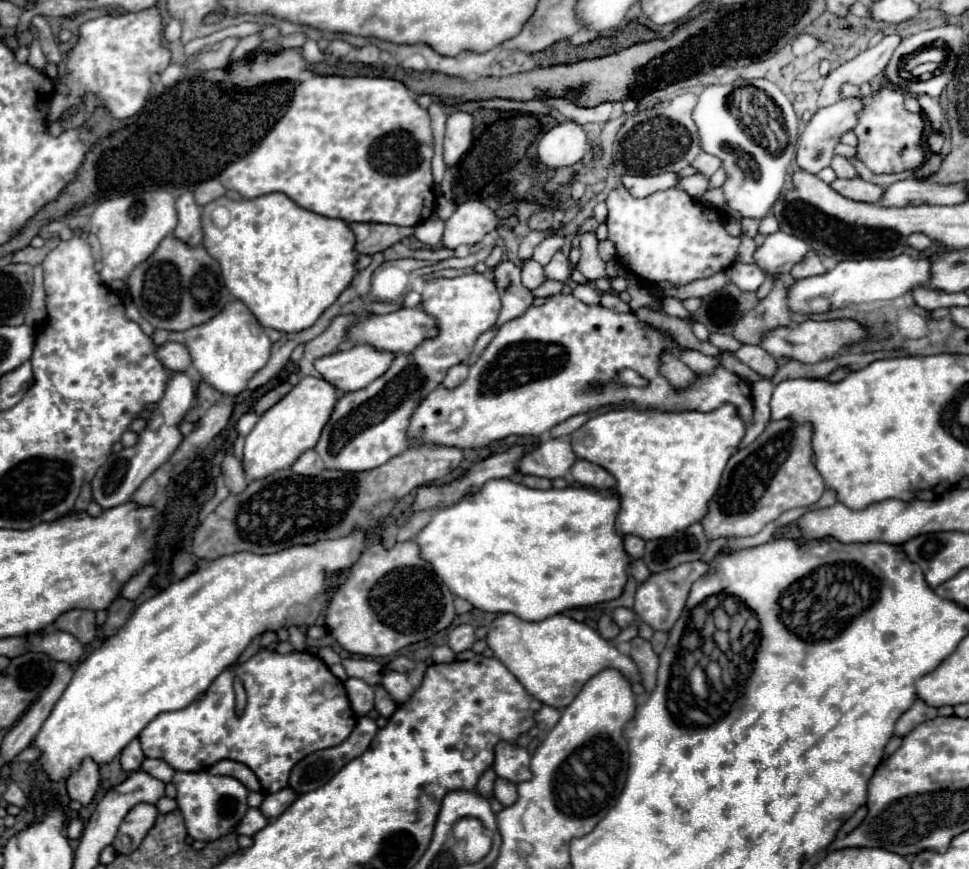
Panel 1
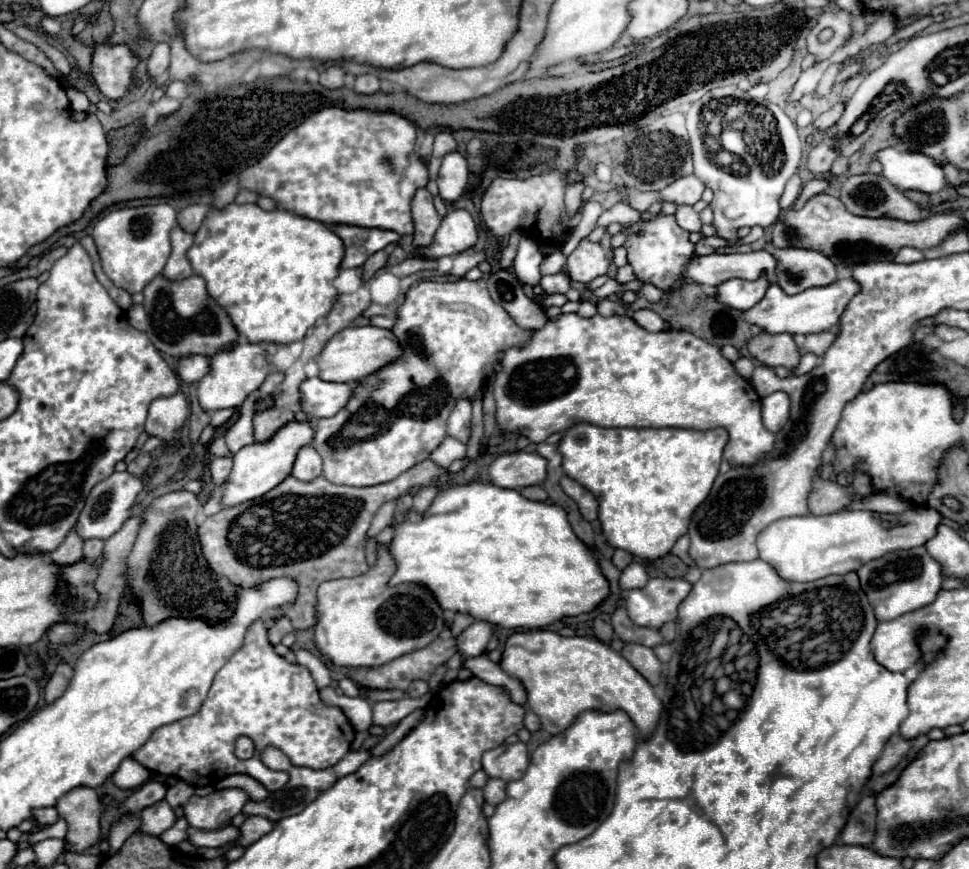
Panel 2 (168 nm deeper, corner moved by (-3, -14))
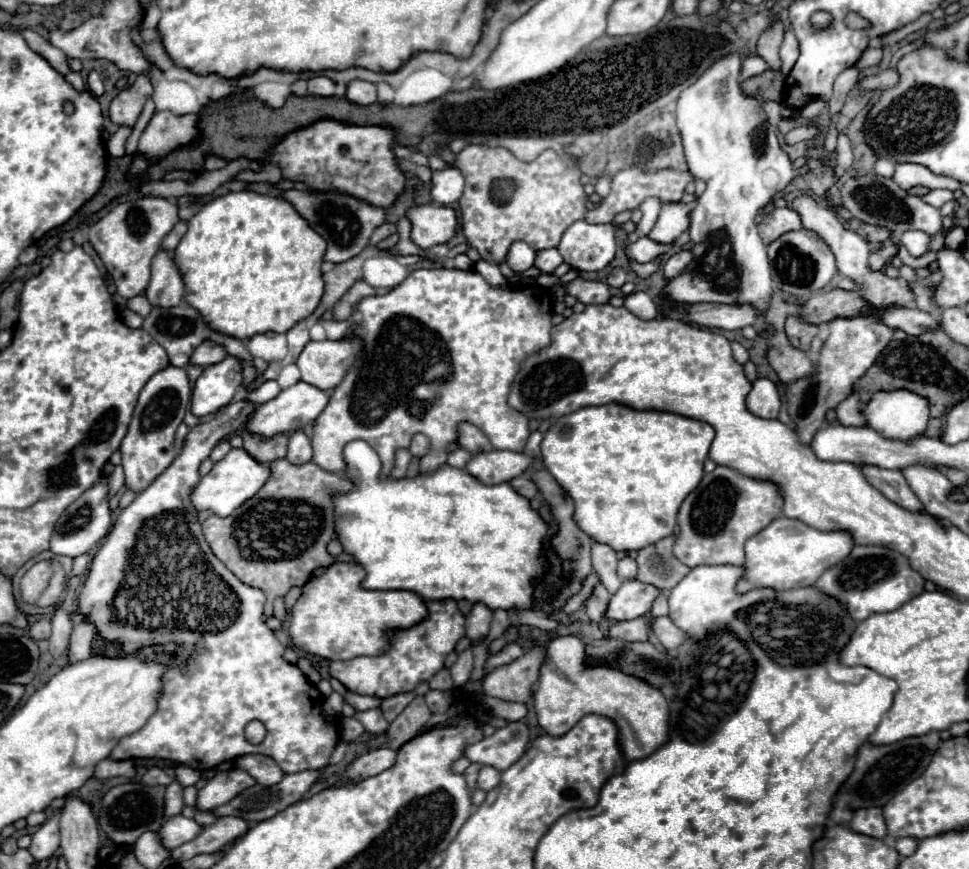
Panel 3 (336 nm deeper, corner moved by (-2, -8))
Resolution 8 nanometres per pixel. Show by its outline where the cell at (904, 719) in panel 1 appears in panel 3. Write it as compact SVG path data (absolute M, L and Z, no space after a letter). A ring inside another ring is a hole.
M930 732L918 738L904 738L888 746L862 744L860 750L856 752L856 764L854 764L852 774L842 782L842 786L838 788L832 800L832 808L828 814L828 818L832 818L830 822L846 826L856 810L872 808L872 806L882 808L884 802L888 802L896 792L900 792L904 786L908 786L908 782L916 780L926 770L938 746L940 746L938 732Z

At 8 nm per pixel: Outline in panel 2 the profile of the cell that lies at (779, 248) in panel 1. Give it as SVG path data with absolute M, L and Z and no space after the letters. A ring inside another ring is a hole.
M757 250L749 254L697 256L689 264L687 276L699 284L717 286L731 278L757 280L761 276L773 276L775 270L777 270L777 258L767 250Z

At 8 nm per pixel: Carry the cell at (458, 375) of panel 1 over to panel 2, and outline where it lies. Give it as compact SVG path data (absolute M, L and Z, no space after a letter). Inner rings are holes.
M467 398L457 400L457 404L451 410L451 416L447 420L447 434L461 440L461 442L469 440L469 434L471 434L471 400L467 400Z

